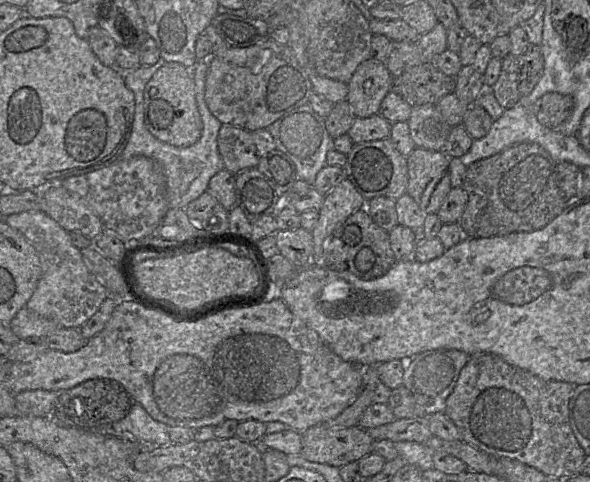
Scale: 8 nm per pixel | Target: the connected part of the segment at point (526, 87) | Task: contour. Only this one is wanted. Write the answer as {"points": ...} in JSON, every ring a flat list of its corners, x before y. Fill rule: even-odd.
{"points":[[531,45,518,61,518,92,520,97,527,96,534,89,543,74,544,59,539,45]]}

